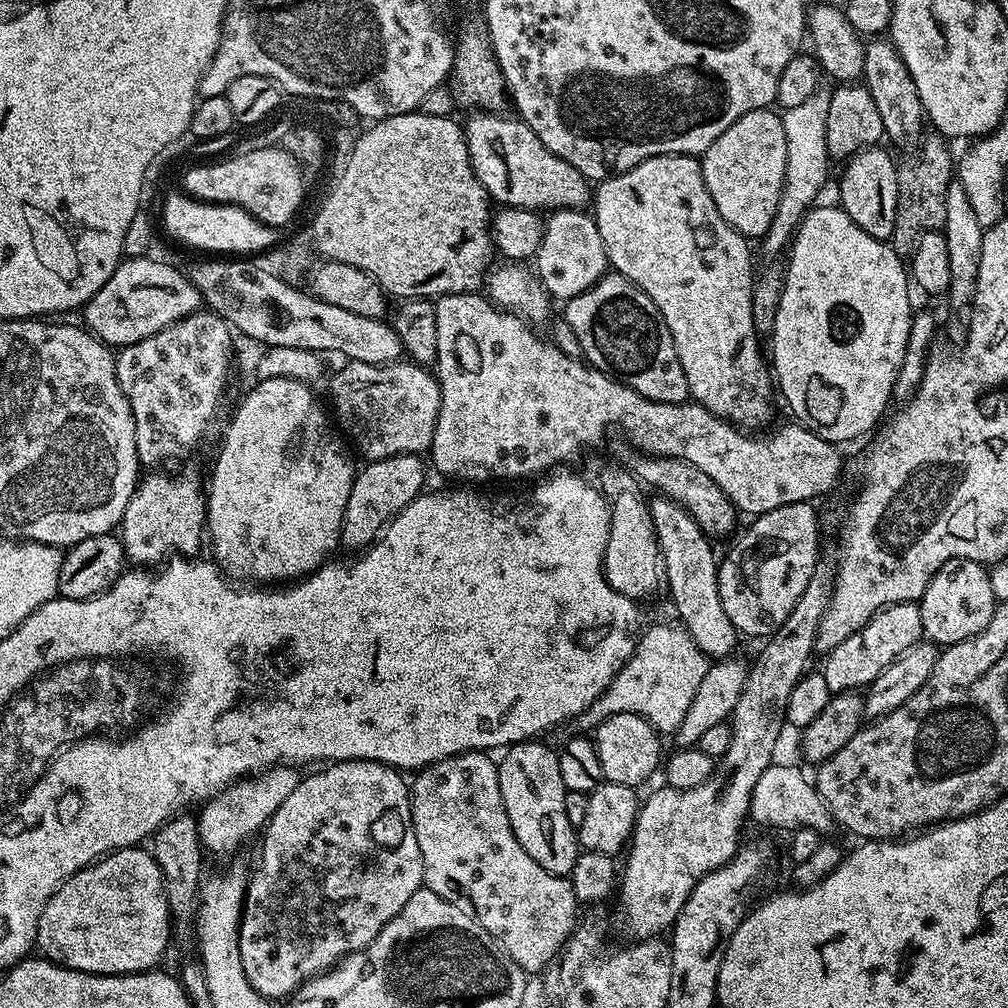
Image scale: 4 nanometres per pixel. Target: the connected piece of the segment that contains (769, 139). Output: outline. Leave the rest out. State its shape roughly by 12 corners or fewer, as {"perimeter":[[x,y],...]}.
{"perimeter":[[742,114],[702,154],[718,214],[760,238],[778,210],[786,133]]}

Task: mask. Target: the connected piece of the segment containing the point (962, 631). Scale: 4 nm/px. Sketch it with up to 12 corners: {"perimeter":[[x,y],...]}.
{"perimeter":[[946,562],[919,598],[937,646],[978,635],[998,603],[989,569]]}

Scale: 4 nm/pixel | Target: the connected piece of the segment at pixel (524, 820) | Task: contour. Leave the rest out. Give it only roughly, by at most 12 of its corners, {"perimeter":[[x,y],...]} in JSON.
{"perimeter":[[511,745],[498,782],[511,835],[555,876],[581,849],[560,757]]}

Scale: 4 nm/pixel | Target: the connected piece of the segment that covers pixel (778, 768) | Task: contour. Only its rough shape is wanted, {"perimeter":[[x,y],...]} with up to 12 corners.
{"perimeter":[[792,764],[758,778],[751,819],[828,834],[826,802]]}

